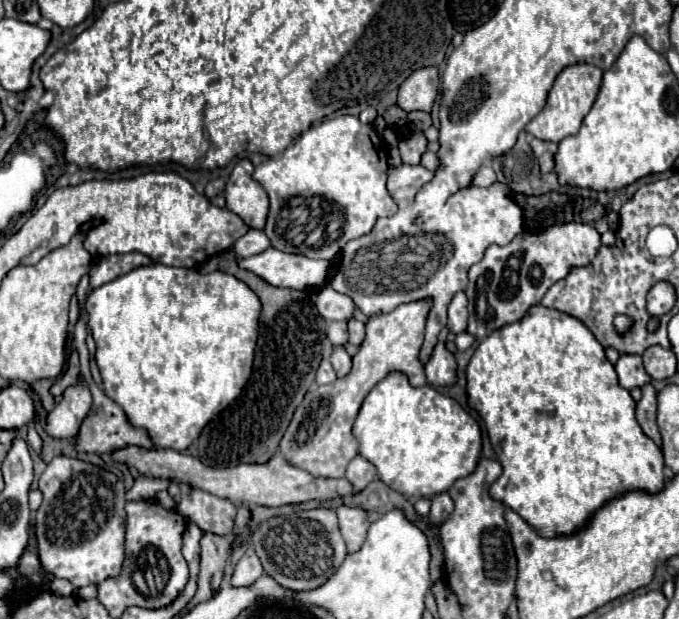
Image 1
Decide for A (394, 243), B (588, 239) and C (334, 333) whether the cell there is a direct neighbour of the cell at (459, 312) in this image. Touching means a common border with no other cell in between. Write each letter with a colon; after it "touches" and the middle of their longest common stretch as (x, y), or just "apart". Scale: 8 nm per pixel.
A: touches (449, 303)
B: touches (467, 310)
C: apart

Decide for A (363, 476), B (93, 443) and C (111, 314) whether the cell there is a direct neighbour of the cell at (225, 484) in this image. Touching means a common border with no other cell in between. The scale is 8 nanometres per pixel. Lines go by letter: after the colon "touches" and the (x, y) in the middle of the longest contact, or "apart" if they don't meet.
A: touches (351, 484)
B: touches (135, 447)
C: touches (172, 449)

